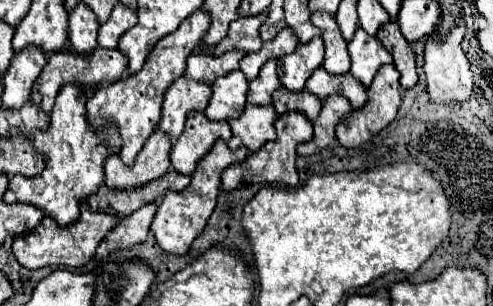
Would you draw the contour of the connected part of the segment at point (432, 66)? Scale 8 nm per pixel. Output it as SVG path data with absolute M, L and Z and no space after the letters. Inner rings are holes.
M460 18L458 26L454 26L450 30L450 34L446 36L444 42L440 42L440 40L428 40L426 42L424 74L426 74L426 82L428 82L430 102L434 102L434 104L458 104L458 102L470 100L470 96L472 96L474 78L472 78L468 58L460 48L462 36L464 36L464 20Z

